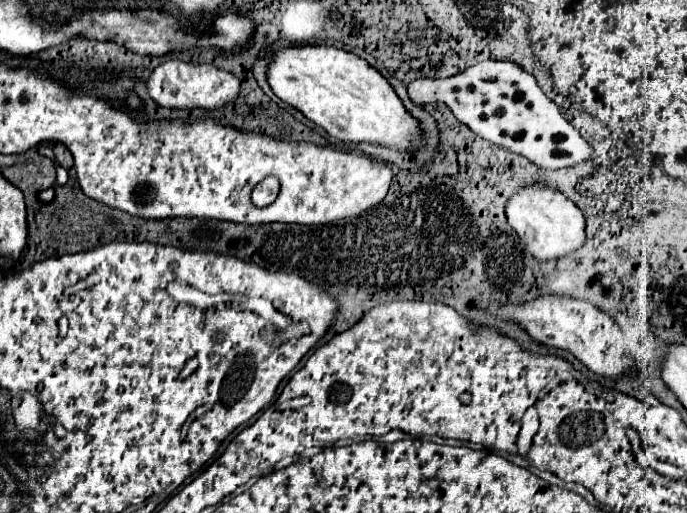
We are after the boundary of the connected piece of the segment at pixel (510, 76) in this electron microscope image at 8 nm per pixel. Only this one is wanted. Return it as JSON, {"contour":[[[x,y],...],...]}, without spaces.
{"contour":[[[483,61],[449,79],[421,77],[407,85],[409,99],[419,105],[445,103],[457,119],[483,139],[525,155],[543,169],[573,167],[591,157],[591,147],[563,119],[557,105],[541,91],[535,77],[511,61]]]}

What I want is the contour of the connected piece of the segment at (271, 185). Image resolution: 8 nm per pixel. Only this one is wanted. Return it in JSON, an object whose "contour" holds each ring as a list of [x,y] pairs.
{"contour":[[[265,177],[255,189],[253,189],[253,205],[267,207],[275,201],[279,193],[279,181],[275,177]]]}

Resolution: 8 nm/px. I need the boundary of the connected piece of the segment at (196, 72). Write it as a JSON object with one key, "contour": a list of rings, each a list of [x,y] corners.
{"contour":[[[171,59],[161,63],[149,77],[147,83],[149,95],[161,107],[177,107],[177,109],[219,109],[229,101],[235,101],[239,95],[239,79],[233,77],[229,71],[223,71],[215,65],[193,65],[179,59]]]}

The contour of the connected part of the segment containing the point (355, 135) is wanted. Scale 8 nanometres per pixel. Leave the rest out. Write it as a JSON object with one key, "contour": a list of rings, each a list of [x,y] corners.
{"contour":[[[301,45],[301,47],[283,47],[271,51],[267,63],[267,83],[281,101],[299,109],[309,121],[313,121],[315,125],[319,125],[339,141],[351,141],[351,143],[367,141],[403,151],[413,151],[417,147],[417,139],[421,135],[419,123],[405,111],[401,99],[387,83],[387,79],[365,59],[349,51],[335,49],[331,45]]]}

